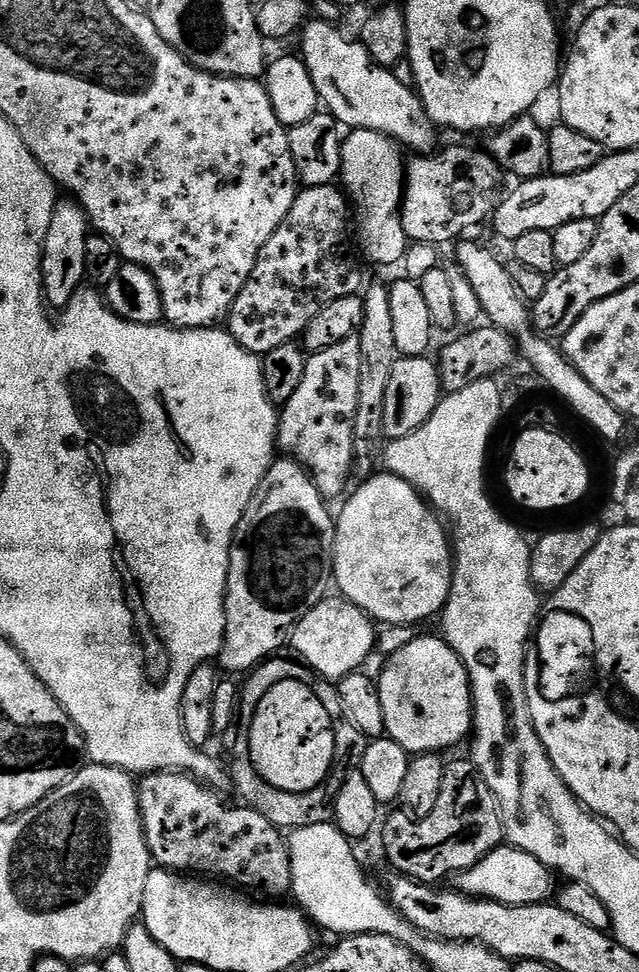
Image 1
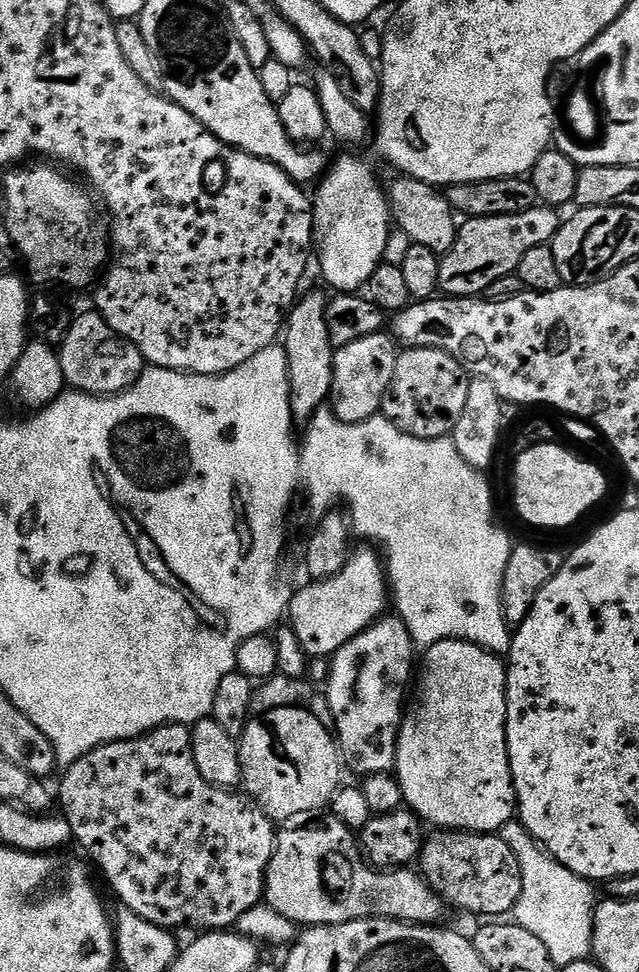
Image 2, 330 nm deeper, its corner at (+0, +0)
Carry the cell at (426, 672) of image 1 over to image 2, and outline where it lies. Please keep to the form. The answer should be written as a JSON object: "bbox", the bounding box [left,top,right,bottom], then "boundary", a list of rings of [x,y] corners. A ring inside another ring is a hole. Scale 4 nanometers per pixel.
{"bbox":[394,640,517,834],"boundary":[[[443,640],[437,644],[427,645],[426,651],[428,652],[424,656],[424,665],[419,665],[418,668],[418,679],[414,684],[414,692],[416,688],[416,701],[411,701],[410,707],[405,711],[401,721],[400,721],[400,733],[396,739],[396,766],[394,769],[394,775],[400,784],[400,789],[404,795],[404,804],[411,808],[417,816],[420,817],[421,821],[425,825],[433,824],[431,827],[436,830],[463,830],[465,832],[479,832],[481,834],[496,834],[503,829],[504,825],[509,823],[517,815],[516,811],[516,791],[512,785],[512,771],[510,770],[510,758],[508,757],[508,747],[506,746],[506,690],[508,689],[508,669],[506,667],[505,661],[501,659],[497,653],[489,652],[486,648],[479,648],[477,644],[470,643],[469,640]]]}

